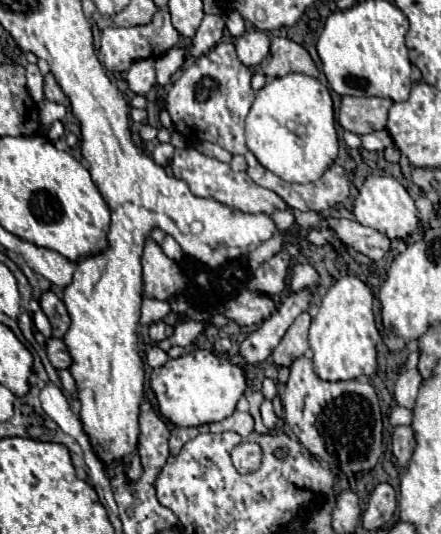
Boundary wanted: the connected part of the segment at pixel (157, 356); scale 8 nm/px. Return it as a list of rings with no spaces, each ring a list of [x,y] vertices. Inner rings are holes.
[[[153,346],[151,350],[147,350],[147,364],[151,366],[151,368],[157,368],[159,364],[163,366],[165,362],[169,360],[169,356],[167,356],[167,352],[163,352],[163,350],[159,350],[157,346]]]

